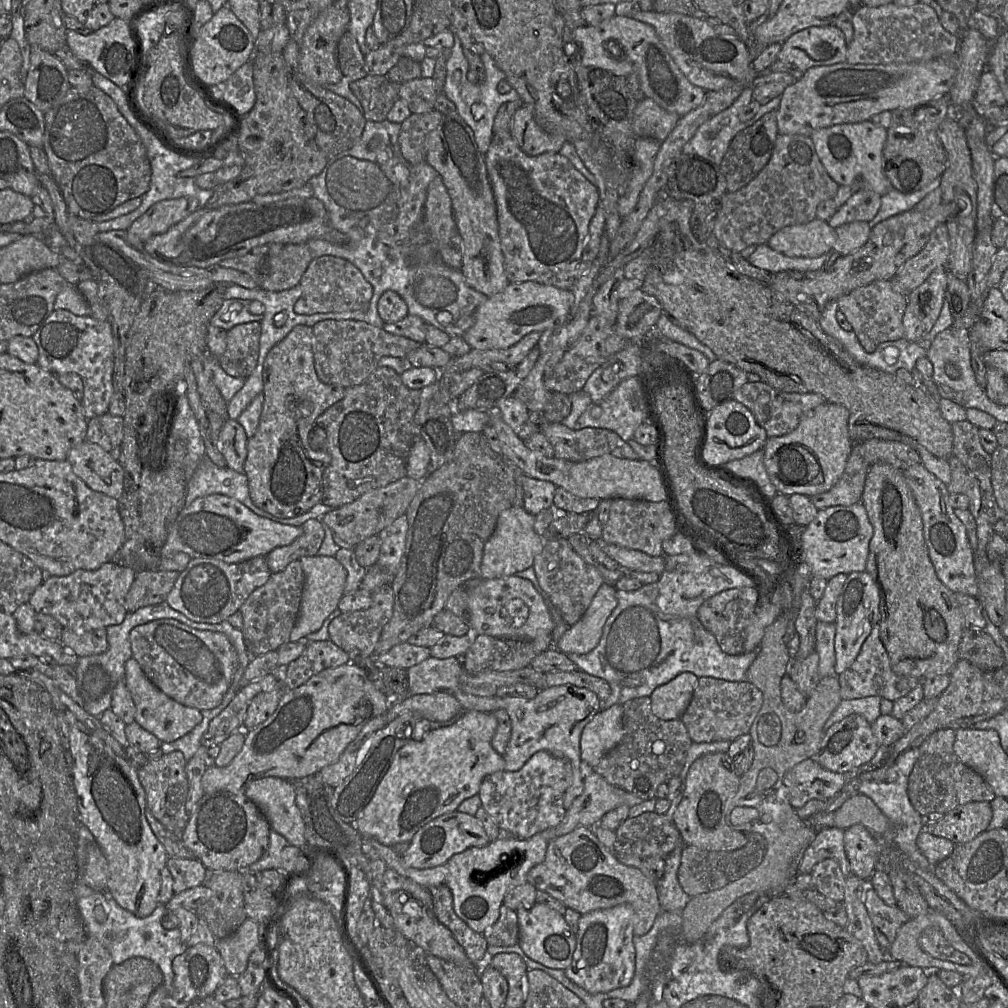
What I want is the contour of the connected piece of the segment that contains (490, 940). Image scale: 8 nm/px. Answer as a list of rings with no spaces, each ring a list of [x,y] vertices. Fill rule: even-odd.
[[[502,904],[498,920],[483,933],[488,945],[513,946],[519,942],[519,924],[516,911]]]

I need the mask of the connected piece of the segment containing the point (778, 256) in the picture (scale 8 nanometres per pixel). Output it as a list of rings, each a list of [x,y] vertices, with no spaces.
[[[768,244],[758,245],[756,250],[747,260],[758,268],[764,269],[772,274],[786,271],[817,271],[822,269],[829,257],[835,253],[834,249],[815,257],[789,257],[769,247]]]

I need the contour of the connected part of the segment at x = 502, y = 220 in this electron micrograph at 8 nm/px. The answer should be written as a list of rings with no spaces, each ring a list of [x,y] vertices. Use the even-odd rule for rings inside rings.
[[[494,134],[485,162],[497,205],[500,243],[509,283],[535,281],[572,290],[589,225],[600,204],[597,187],[559,152],[530,156],[521,150],[512,135]]]

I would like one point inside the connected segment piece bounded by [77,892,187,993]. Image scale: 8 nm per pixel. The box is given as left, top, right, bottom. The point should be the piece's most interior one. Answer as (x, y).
(124, 935)

